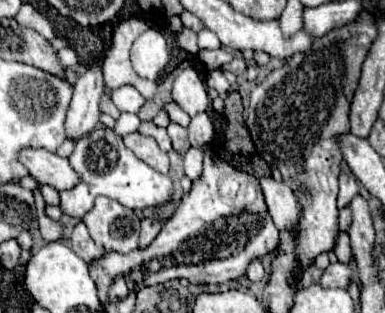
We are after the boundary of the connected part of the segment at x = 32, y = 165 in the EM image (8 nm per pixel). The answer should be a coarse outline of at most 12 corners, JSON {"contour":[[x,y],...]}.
{"contour":[[22,148],[20,162],[36,182],[70,190],[80,182],[68,160]]}

